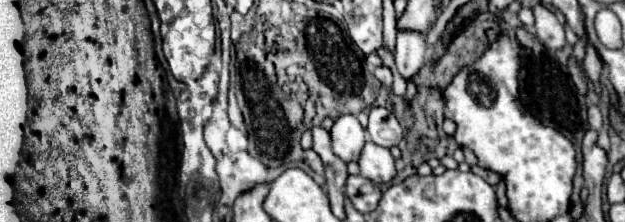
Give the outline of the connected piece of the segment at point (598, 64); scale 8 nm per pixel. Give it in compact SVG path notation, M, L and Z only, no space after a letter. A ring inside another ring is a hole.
M591 44L587 46L587 54L585 54L585 60L583 60L583 68L585 68L585 72L587 72L589 80L591 80L591 82L593 82L593 86L595 86L595 94L597 94L597 96L601 96L601 88L599 88L599 74L601 74L603 62L601 62L601 58L599 58L597 50L595 50Z

